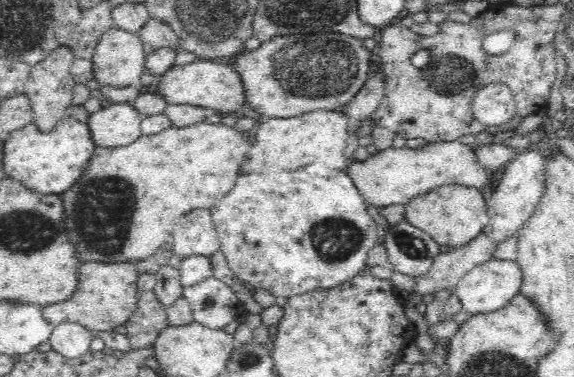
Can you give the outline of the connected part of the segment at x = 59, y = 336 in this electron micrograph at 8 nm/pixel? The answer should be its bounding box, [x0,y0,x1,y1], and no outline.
[49,321,93,359]

